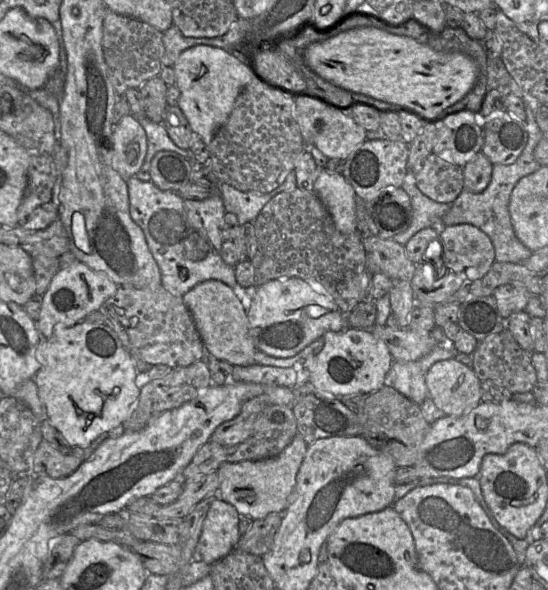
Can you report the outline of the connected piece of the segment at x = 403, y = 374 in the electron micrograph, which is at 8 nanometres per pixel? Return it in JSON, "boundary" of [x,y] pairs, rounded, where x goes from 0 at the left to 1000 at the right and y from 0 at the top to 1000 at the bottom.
{"boundary":[[[719,612],[704,637],[704,653],[715,654],[741,675],[768,686],[783,673],[776,634],[765,612]]]}

